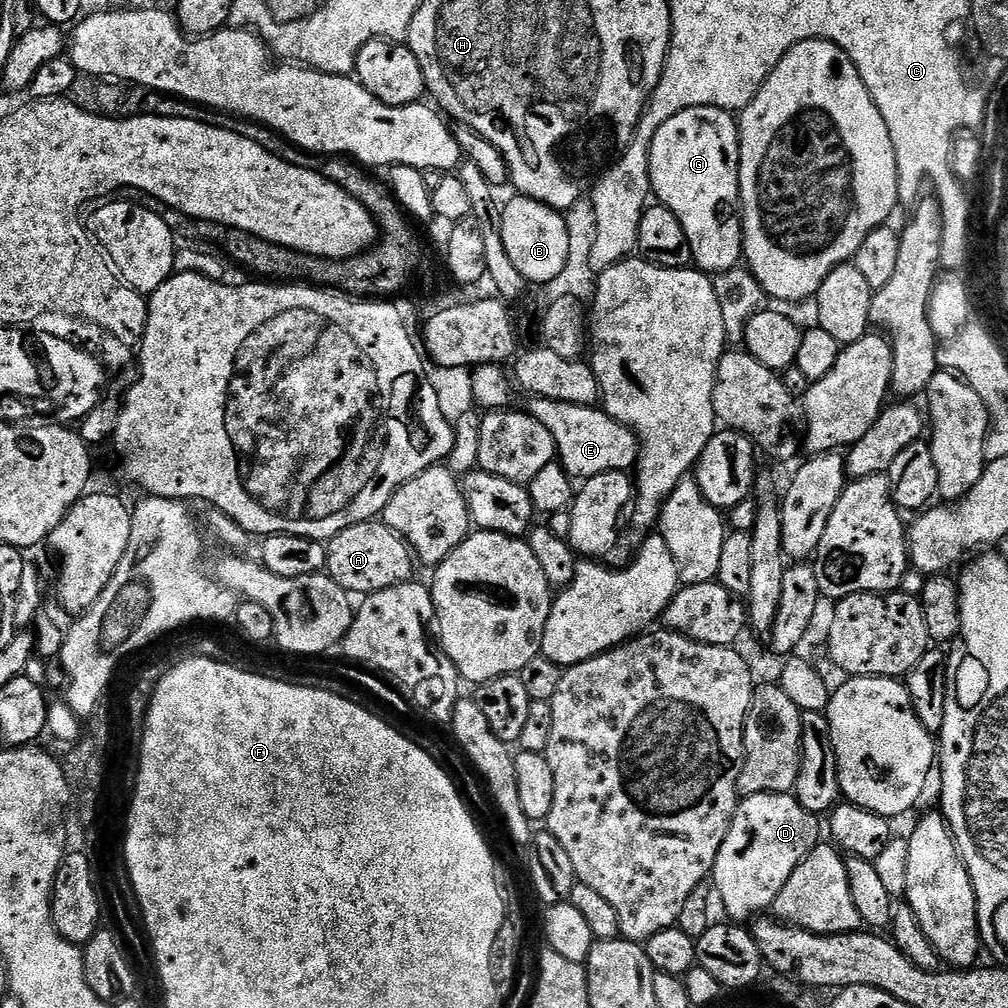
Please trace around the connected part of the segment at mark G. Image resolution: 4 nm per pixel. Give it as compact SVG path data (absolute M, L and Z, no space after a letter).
M710 106L682 110L670 122L662 122L652 139L648 161L655 199L682 222L686 242L690 242L692 264L705 274L737 267L744 255L744 221L740 219L740 129L733 113Z

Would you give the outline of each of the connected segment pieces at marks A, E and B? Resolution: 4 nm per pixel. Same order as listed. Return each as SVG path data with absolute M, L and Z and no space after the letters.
M379 519L367 520L342 530L327 541L328 567L326 575L349 594L371 594L395 584L406 584L413 579L414 553L397 532L390 530Z
M532 398L527 402L529 404L526 404L526 411L538 418L538 422L546 426L546 430L550 430L550 438L554 438L556 443L558 463L577 481L594 478L594 474L628 472L635 465L636 455L640 453L636 436L599 407L587 408L539 398Z
M513 195L513 200L503 205L500 221L502 222L502 242L510 262L514 262L518 274L529 285L543 286L558 278L567 265L569 239L567 222L559 211L529 196Z

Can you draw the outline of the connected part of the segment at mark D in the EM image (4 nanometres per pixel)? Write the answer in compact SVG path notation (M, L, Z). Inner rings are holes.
M767 792L743 797L736 805L736 813L730 822L730 830L718 850L718 858L712 867L711 883L715 895L724 903L731 919L736 922L748 922L765 908L771 909L772 903L778 898L782 886L794 874L794 870L808 857L813 848L822 840L822 824L818 821L817 813L807 812L796 801L795 795L787 792Z

